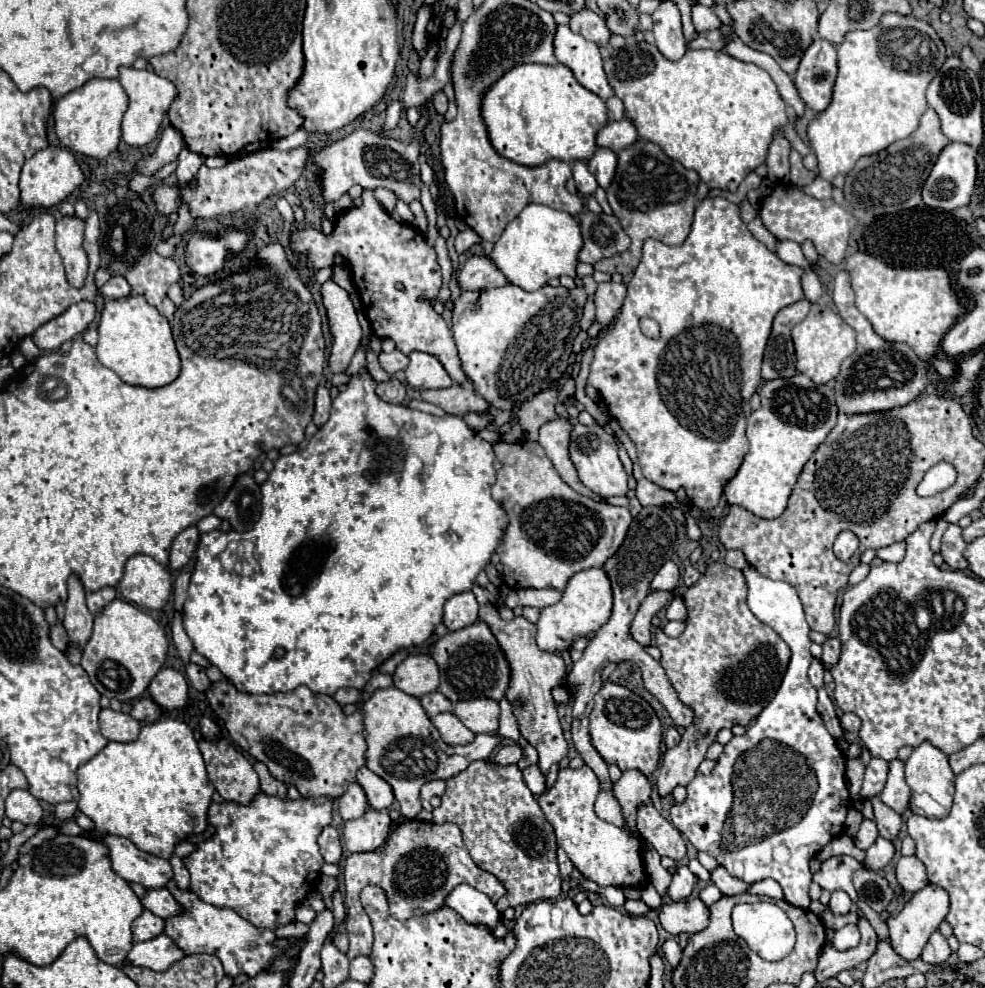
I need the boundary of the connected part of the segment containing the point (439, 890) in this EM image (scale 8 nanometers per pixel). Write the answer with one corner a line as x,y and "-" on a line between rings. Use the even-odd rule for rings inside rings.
406,820
394,828
386,840
386,846
380,852
362,852
350,854
344,862
344,888
346,888
346,932
350,936
348,958
368,956
372,952
370,920
360,904
360,892
364,886
378,886
386,892
390,912
396,920
408,920
412,916
422,916
436,912
444,906
446,896
458,886
468,884
490,896
492,902
498,902
506,894
504,884
490,872
478,868
470,854
464,850
462,832
456,824
444,822
422,822

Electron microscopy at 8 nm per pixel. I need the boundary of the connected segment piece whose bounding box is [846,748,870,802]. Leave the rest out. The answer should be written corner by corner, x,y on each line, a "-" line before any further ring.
864,748
860,758
848,760
848,764
846,764
846,780
848,780
848,790
852,796
852,802
856,802
856,798
858,798
858,790
862,786
862,776
864,776
864,768
866,768
868,760
870,760
870,752

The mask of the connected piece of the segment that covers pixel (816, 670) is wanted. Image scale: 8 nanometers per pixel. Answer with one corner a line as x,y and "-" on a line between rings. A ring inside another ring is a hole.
812,660
810,670
808,670
808,678
810,678
810,682
812,682
814,688
822,688
822,686
824,686
822,676
824,676
824,668
822,668
822,664
820,664
818,660

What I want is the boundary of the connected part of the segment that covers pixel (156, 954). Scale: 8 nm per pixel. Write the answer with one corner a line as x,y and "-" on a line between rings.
160,934
158,938
136,942
124,962
134,962
136,966
146,966
150,970
162,972
168,970
174,962
182,960
184,956
184,950
178,948
170,936

